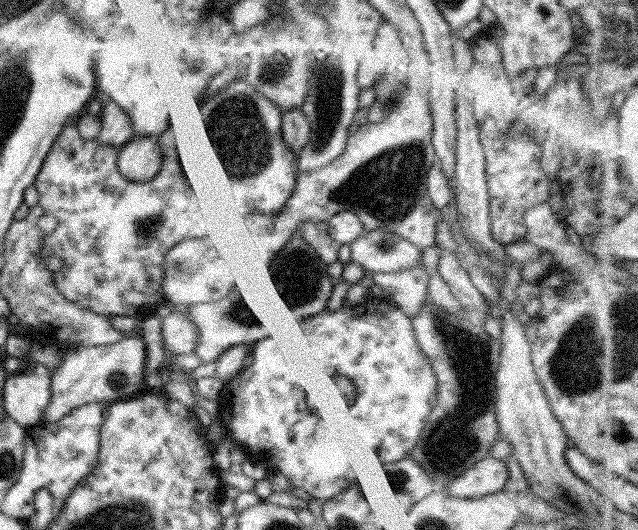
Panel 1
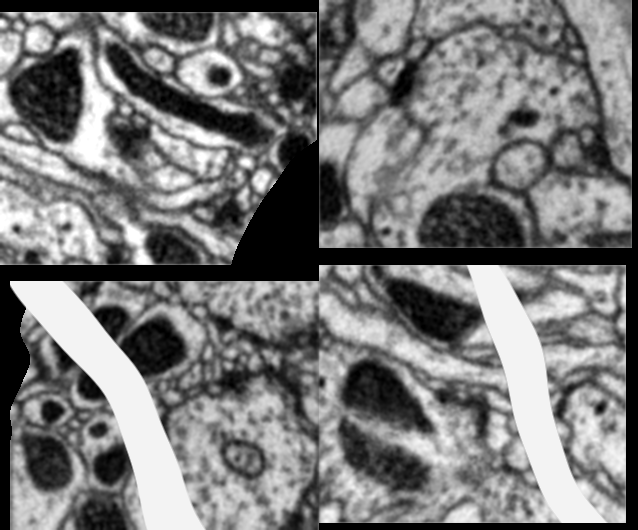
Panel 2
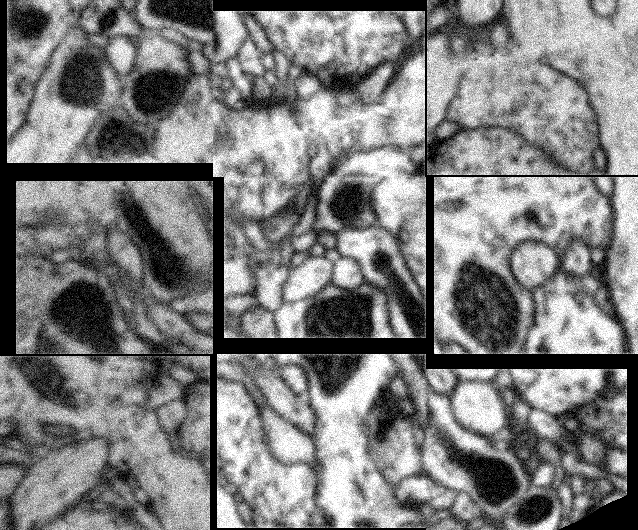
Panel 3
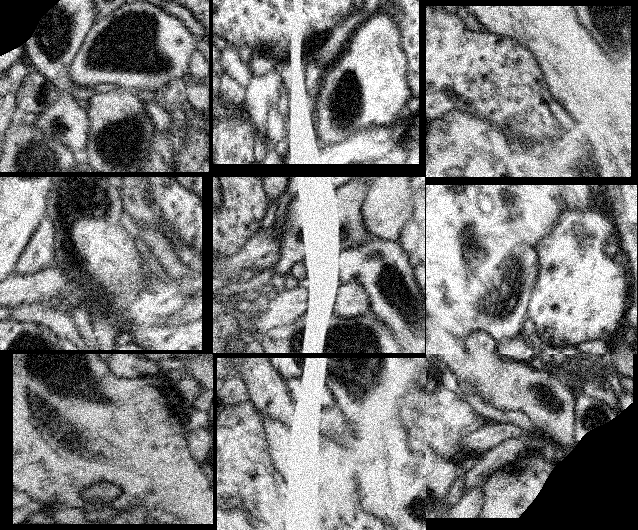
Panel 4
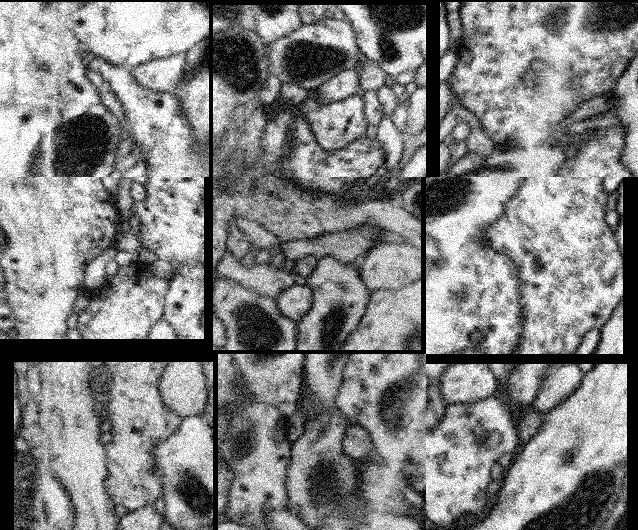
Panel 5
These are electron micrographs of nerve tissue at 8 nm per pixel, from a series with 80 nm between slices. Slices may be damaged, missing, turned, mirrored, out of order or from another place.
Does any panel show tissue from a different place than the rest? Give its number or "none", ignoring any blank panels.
none

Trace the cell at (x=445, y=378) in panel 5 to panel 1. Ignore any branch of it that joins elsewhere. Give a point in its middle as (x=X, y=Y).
(x=140, y=159)

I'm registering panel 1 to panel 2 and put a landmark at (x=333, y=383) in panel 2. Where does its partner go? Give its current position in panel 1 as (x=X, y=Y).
(x=591, y=409)

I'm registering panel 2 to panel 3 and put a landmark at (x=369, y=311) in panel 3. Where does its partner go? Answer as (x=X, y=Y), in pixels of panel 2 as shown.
(x=69, y=70)

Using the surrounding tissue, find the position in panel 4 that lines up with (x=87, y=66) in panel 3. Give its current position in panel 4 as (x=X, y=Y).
(x=37, y=138)

